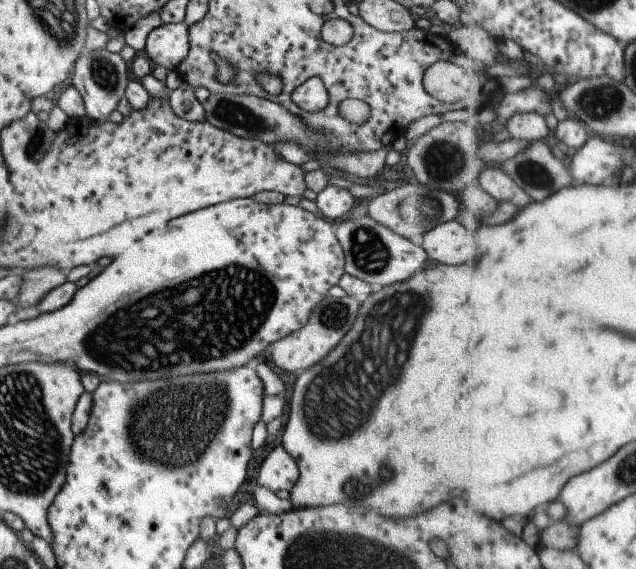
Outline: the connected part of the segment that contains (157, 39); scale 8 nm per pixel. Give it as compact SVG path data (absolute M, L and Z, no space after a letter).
M160 24L145 37L144 53L153 66L160 65L176 73L177 65L187 56L189 41L184 24Z

